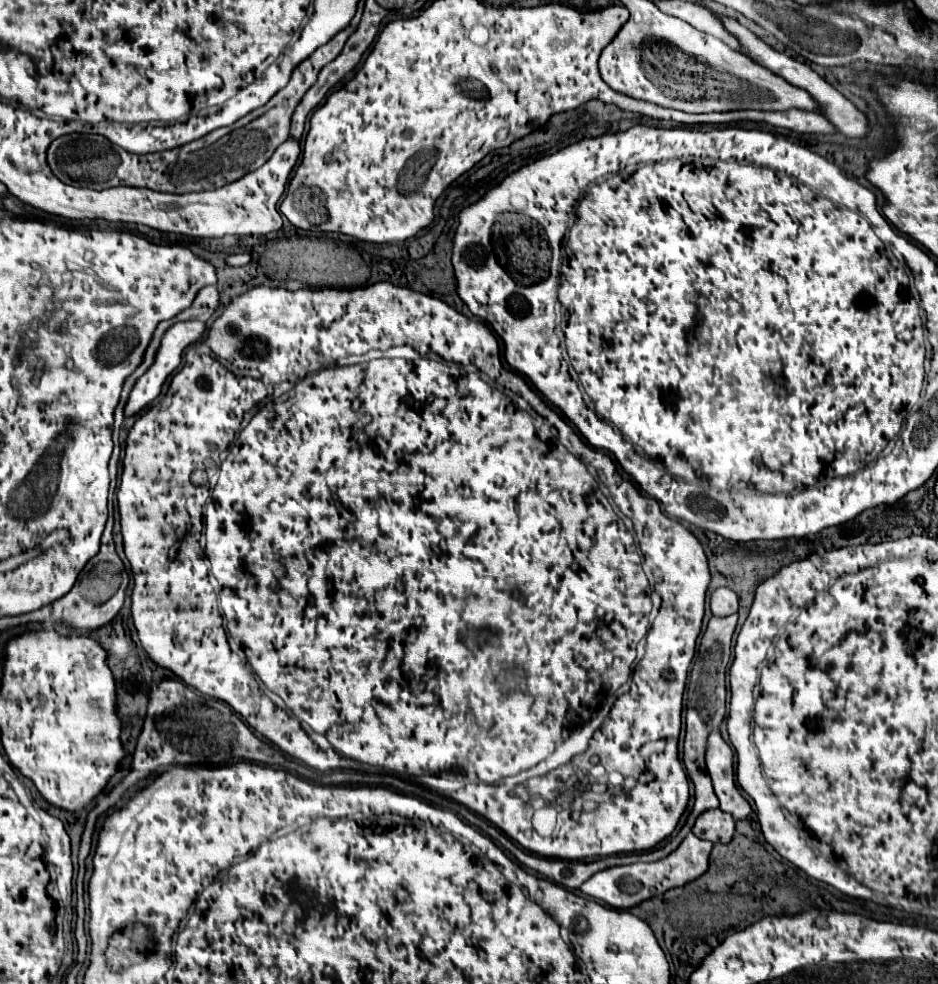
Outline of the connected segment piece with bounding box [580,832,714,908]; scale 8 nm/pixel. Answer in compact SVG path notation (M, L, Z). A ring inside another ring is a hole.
M688 834L684 838L684 842L666 858L656 860L652 864L628 864L628 866L616 866L616 868L606 868L598 874L594 874L594 878L590 878L586 884L580 886L580 890L594 898L600 900L604 904L610 904L614 908L632 908L656 894L664 894L670 888L676 886L684 886L692 880L696 880L698 876L702 876L708 870L708 860L710 860L710 852L712 852L712 842L708 840L700 840L696 834Z

